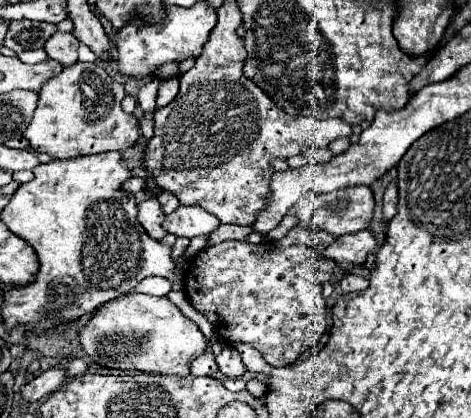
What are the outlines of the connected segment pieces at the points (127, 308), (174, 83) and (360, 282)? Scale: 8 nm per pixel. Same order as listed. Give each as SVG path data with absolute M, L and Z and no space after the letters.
M127 293L101 305L79 331L79 343L97 365L119 371L141 371L187 377L195 357L205 353L207 341L199 327L187 319L167 297Z
M171 77L171 79L161 81L159 93L157 93L157 107L169 105L175 99L177 93L179 93L179 79L177 77Z
M351 273L343 275L343 279L341 279L341 289L343 289L343 293L357 293L357 291L367 289L367 285L369 285L367 279L363 279L363 277L359 277L359 275L351 275Z

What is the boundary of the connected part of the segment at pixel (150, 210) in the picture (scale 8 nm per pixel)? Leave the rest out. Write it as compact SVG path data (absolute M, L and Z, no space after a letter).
M155 197L139 203L139 215L137 215L137 219L141 221L141 225L145 227L145 231L147 231L149 237L161 241L167 235L165 229L161 227L165 215L163 215L161 205L159 205L159 201Z

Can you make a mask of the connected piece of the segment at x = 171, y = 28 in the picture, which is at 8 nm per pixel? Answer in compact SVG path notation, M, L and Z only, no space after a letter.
M199 1L193 7L169 7L165 5L165 17L157 23L147 23L143 17L135 17L129 21L123 29L115 35L115 47L117 47L117 63L119 71L133 79L143 79L153 75L153 71L159 65L171 63L171 61L185 61L195 59L201 55L203 45L207 43L207 37L211 29L217 23L217 13L207 1Z

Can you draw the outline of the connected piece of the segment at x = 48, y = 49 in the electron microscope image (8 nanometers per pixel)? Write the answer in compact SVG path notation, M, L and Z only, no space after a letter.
M55 33L55 37L51 37L43 49L49 55L49 59L55 59L63 67L69 67L77 63L77 45L79 41L73 33Z

